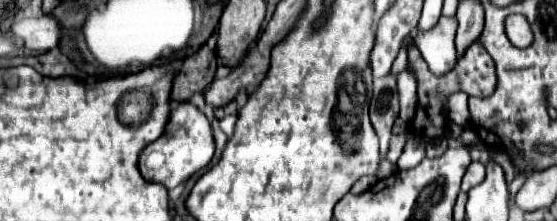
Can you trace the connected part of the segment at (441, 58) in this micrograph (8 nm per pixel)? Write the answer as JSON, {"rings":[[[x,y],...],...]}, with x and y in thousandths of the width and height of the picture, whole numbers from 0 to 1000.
{"rings":[[[792,72],[781,127],[767,145],[752,145],[745,163],[749,217],[759,271],[767,281],[774,335],[781,344],[795,344],[810,326],[810,308],[817,308],[820,290],[820,244],[813,199],[817,136],[820,136],[820,90]]]}

